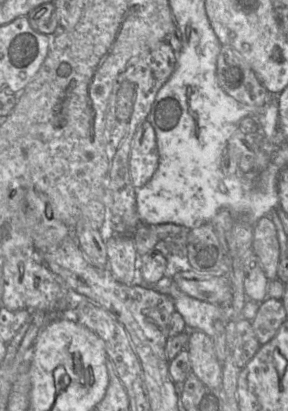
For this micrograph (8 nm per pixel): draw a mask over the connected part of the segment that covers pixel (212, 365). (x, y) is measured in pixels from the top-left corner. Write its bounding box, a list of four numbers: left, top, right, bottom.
[187,331,222,387]

